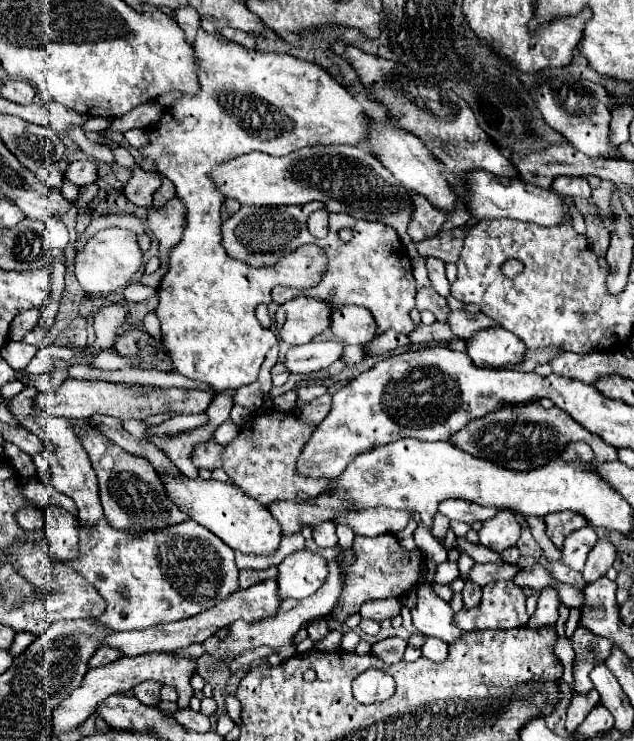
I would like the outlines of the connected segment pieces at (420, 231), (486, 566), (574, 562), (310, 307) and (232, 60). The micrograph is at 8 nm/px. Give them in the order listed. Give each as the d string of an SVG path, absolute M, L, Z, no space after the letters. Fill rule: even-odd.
M412 193L412 199L414 199L414 215L408 227L408 235L412 237L414 243L436 237L440 233L440 227L446 223L444 211L430 205L430 201L426 201L426 197L422 195Z
M476 563L474 569L468 573L468 579L474 581L476 585L484 587L486 583L494 581L494 579L514 579L516 575L520 573L520 567L518 565L512 565L512 563Z
M582 527L578 531L572 531L560 549L562 551L560 561L574 571L582 571L586 557L592 551L592 547L596 545L596 541L598 537L592 527Z
M296 297L290 303L284 303L278 308L275 316L280 339L290 345L310 343L312 339L316 339L318 335L322 335L330 327L330 315L334 313L334 307L338 307L338 305L322 303L322 299L314 299L314 297Z
M204 29L198 31L194 43L196 57L200 61L200 93L190 97L182 95L176 103L172 103L162 121L150 129L150 133L158 131L160 137L150 137L150 145L140 153L156 163L158 171L168 177L178 193L178 199L186 205L186 225L184 235L176 247L170 249L168 271L162 277L158 287L160 303L156 315L162 323L162 343L168 349L174 371L182 373L188 379L208 383L216 391L238 389L258 379L258 369L266 357L266 353L278 345L278 337L274 331L268 331L260 325L254 311L258 305L272 303L272 287L290 285L298 289L314 287L320 281L322 271L326 269L326 255L316 245L302 245L292 255L286 255L274 267L250 267L242 261L230 259L224 251L222 233L220 233L220 207L224 203L224 195L218 191L216 183L210 179L210 171L222 163L228 163L234 157L240 157L250 151L262 151L268 155L288 155L308 145L358 145L366 139L366 109L360 101L356 101L338 81L334 81L322 67L278 53L258 53L242 49L218 35L210 35ZM242 101L262 103L264 107L242 107Z

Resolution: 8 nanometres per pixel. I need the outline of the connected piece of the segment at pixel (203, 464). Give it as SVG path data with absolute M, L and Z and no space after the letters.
M266 409L260 411L256 415L252 415L248 421L244 421L240 425L240 433L234 437L234 441L230 441L228 445L220 445L214 439L196 445L196 449L192 451L192 463L196 469L224 469L226 475L232 479L234 485L238 485L246 495L250 495L252 499L256 499L258 503L262 503L264 507L268 507L272 501L310 501L314 499L314 495L322 495L322 491L326 491L326 487L330 487L330 479L310 479L310 477L302 477L298 475L296 469L296 461L298 455L302 453L304 445L308 443L310 435L314 433L314 425L310 423L302 423L294 411L278 411L278 409Z

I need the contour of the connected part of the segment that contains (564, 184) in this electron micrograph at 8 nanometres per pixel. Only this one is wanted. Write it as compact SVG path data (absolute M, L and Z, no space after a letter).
M556 177L554 183L552 183L552 189L560 195L584 197L584 199L588 199L590 193L592 193L586 179L580 179L580 177Z

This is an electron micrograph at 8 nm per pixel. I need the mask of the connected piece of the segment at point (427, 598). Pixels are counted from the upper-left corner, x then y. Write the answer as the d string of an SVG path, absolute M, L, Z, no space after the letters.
M432 585L418 587L418 603L412 609L414 627L430 637L438 637L446 643L454 643L462 637L462 629L454 627L452 607L440 599Z

